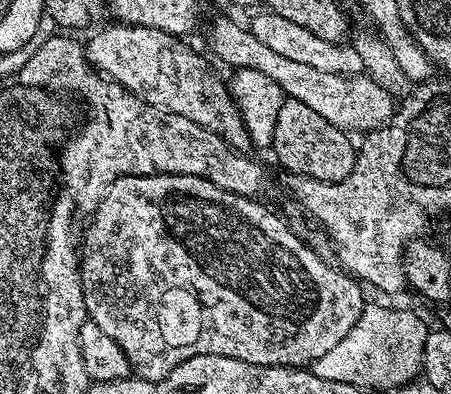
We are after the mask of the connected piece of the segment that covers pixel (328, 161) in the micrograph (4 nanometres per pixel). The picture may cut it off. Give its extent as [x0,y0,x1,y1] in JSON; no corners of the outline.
[271,98,357,183]

